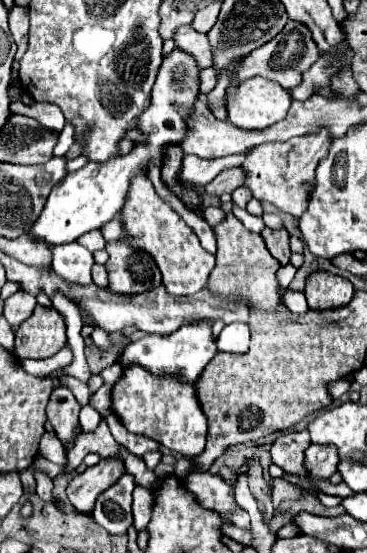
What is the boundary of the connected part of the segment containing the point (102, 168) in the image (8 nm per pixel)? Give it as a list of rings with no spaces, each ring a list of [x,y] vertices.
[[[174,48],[170,54],[164,56],[158,78],[152,88],[152,100],[148,110],[144,110],[136,118],[136,130],[140,130],[146,140],[134,142],[134,148],[126,156],[114,156],[106,160],[104,164],[90,162],[84,168],[70,172],[64,182],[52,190],[48,196],[48,202],[32,226],[30,234],[34,238],[42,238],[52,246],[58,244],[68,244],[74,242],[78,236],[102,228],[106,222],[110,222],[126,204],[128,190],[130,190],[130,180],[140,174],[148,174],[150,164],[156,164],[162,168],[166,150],[170,146],[180,146],[184,138],[192,132],[188,122],[188,114],[194,110],[194,102],[200,98],[200,66],[198,62],[184,50]]]

